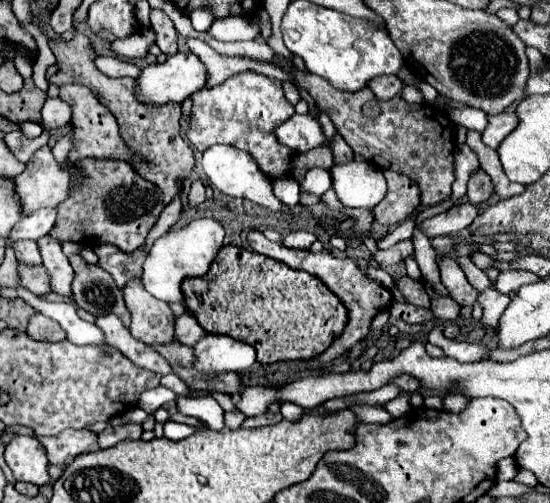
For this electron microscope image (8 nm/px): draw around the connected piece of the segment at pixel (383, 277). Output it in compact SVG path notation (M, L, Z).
M371 266L364 271L365 275L375 281L376 283L382 285L383 287L391 290L394 284L393 278L384 270Z

